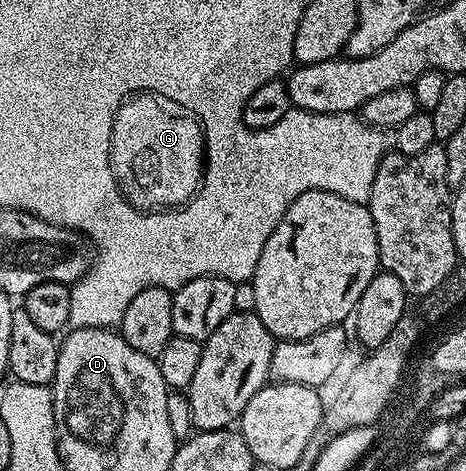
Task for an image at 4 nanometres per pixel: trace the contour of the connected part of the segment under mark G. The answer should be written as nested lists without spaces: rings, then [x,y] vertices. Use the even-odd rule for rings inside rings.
[[[137,92],[121,103],[115,116],[115,124],[111,132],[111,152],[109,158],[113,162],[113,175],[117,178],[120,193],[125,195],[130,205],[141,210],[172,208],[184,205],[189,201],[189,178],[193,184],[200,183],[203,174],[200,169],[189,174],[189,166],[204,165],[205,131],[201,119],[175,100],[162,94]]]

